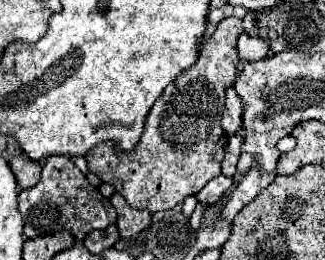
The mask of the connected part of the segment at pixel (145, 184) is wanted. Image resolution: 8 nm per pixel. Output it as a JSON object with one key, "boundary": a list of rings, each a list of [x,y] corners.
{"boundary":[[[225,18],[211,36],[203,38],[197,62],[163,90],[153,104],[145,120],[145,130],[133,150],[119,152],[115,142],[106,141],[99,142],[85,156],[89,172],[97,174],[107,184],[113,184],[129,206],[149,212],[169,210],[189,194],[197,194],[211,178],[221,174],[227,136],[219,118],[225,88],[235,82],[235,66],[239,62],[235,42],[241,32],[241,18]]]}

